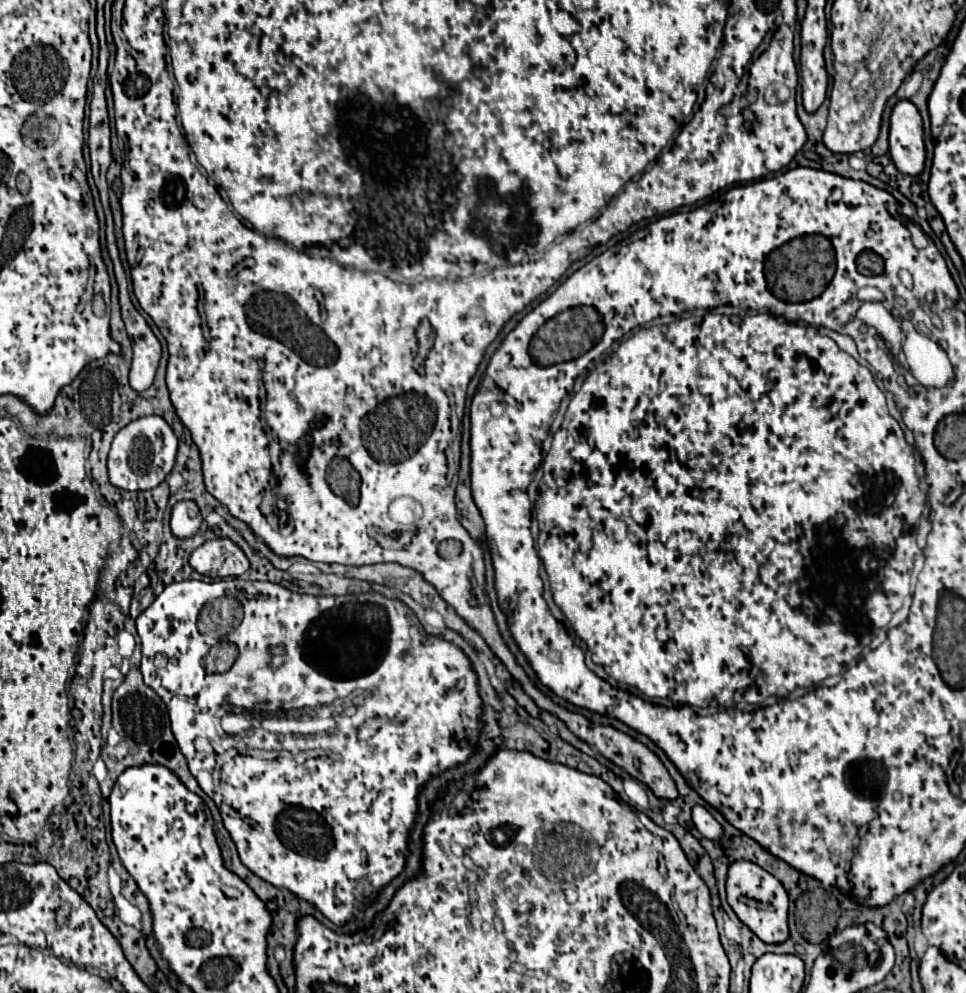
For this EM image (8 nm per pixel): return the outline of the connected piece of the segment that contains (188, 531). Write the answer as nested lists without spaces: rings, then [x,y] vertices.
[[[181,500],[173,506],[171,530],[177,538],[193,536],[201,526],[201,512],[193,500]]]

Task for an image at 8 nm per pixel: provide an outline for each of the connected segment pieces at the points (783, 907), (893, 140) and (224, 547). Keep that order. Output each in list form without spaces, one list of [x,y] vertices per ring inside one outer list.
[[[739,860],[733,862],[729,868],[729,878],[727,878],[727,900],[739,920],[751,928],[753,934],[757,934],[763,942],[769,944],[781,944],[789,938],[789,924],[787,924],[787,914],[789,914],[789,898],[783,888],[783,884],[769,872],[765,872],[761,866]]]
[[[901,100],[891,114],[889,150],[899,172],[919,176],[925,168],[925,142],[923,120],[913,102]]]
[[[213,538],[193,550],[189,564],[203,576],[227,578],[241,576],[249,568],[243,550],[229,538]]]

